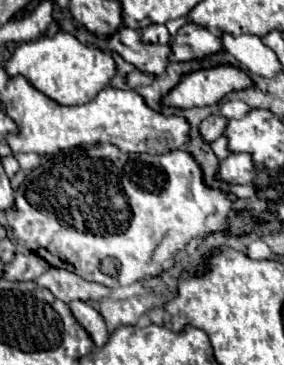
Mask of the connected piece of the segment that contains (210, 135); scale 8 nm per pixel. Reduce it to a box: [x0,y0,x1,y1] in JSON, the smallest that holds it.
[198,115,226,143]

